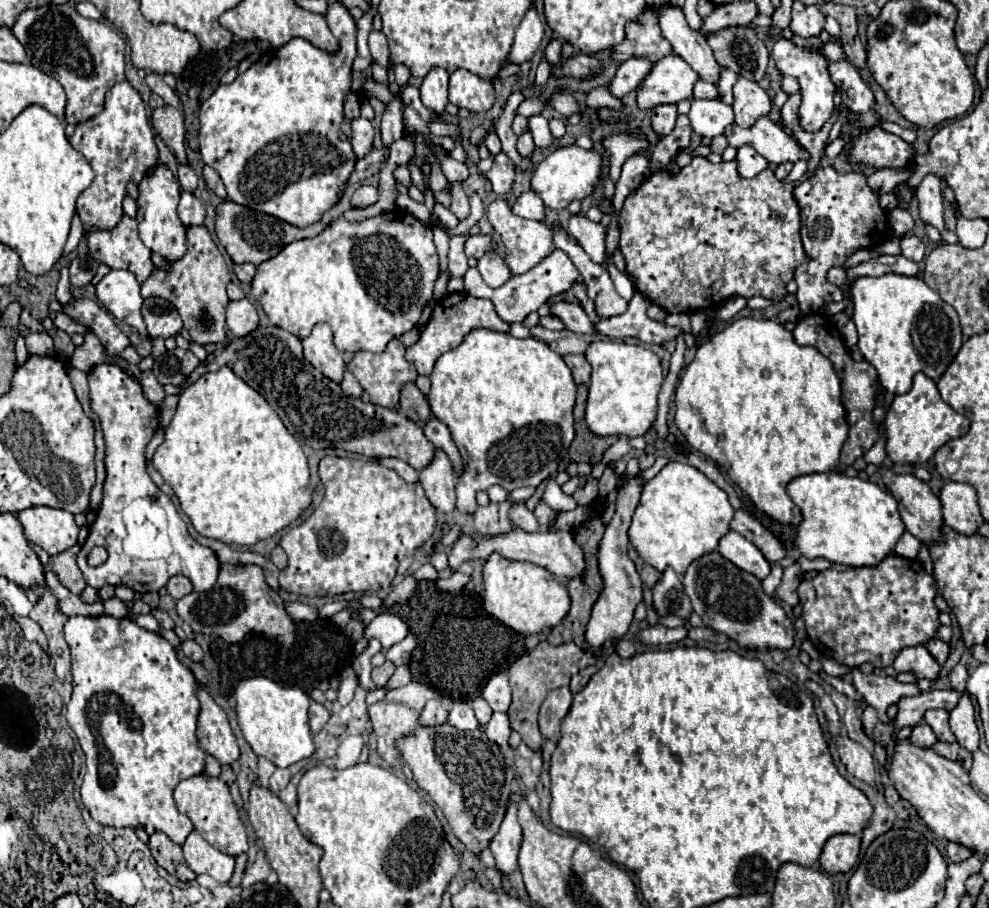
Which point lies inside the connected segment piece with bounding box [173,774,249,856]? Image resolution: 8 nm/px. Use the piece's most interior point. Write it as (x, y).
(206, 801)

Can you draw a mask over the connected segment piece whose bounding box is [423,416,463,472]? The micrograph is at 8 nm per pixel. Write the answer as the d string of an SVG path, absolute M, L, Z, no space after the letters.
M431 416L431 418L423 424L423 432L425 432L427 440L429 440L435 448L443 448L443 450L449 454L449 458L451 458L451 462L453 462L453 468L459 470L459 472L463 472L463 462L461 462L461 456L459 456L459 452L457 452L457 446L455 446L453 440L451 440L449 428L447 428L441 420L437 420L435 416Z

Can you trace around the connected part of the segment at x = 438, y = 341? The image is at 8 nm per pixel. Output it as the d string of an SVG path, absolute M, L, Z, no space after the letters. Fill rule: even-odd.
M447 294L441 298L441 302L435 304L431 320L421 330L421 338L417 340L417 344L407 348L405 358L409 362L413 360L413 364L417 366L417 372L421 376L429 376L435 360L441 354L457 348L463 342L463 338L475 328L485 328L485 330L493 330L493 332L509 332L509 324L497 316L497 312L493 310L493 304L489 304L489 300L473 298L469 294Z

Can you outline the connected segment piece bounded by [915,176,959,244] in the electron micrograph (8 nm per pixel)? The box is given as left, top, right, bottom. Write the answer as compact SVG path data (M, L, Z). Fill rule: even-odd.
M927 176L915 190L917 200L919 200L919 212L921 212L921 220L923 222L931 222L935 224L945 242L959 242L955 232L947 232L943 226L943 194L941 194L941 186L939 186L939 178L935 176Z

